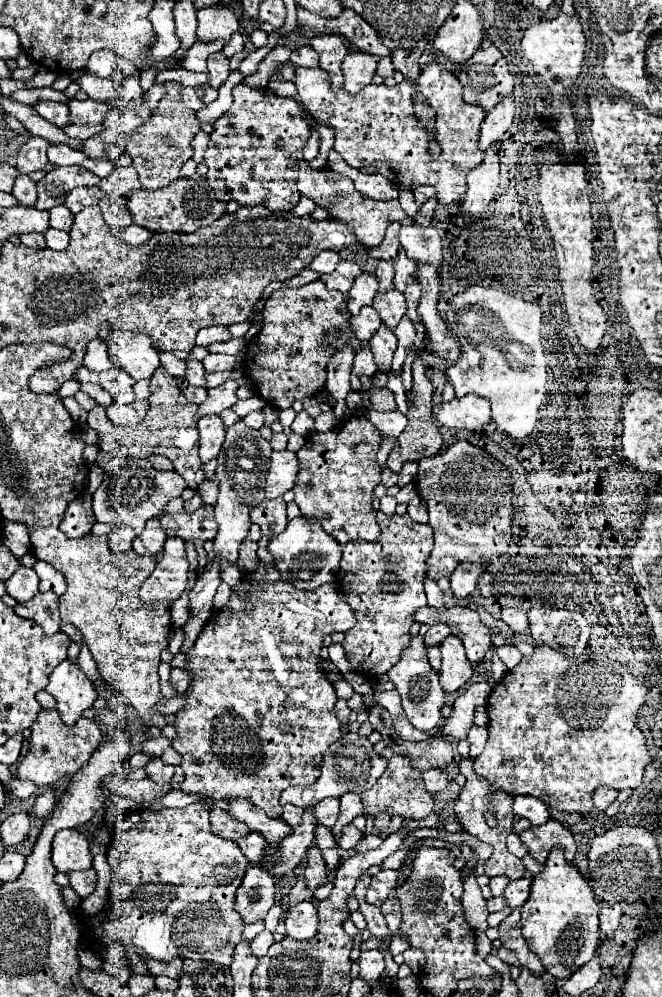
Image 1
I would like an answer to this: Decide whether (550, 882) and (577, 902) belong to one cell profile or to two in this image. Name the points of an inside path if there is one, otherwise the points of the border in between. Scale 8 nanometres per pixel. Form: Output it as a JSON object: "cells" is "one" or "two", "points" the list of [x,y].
{"cells":"one","points":[[569,893]]}

